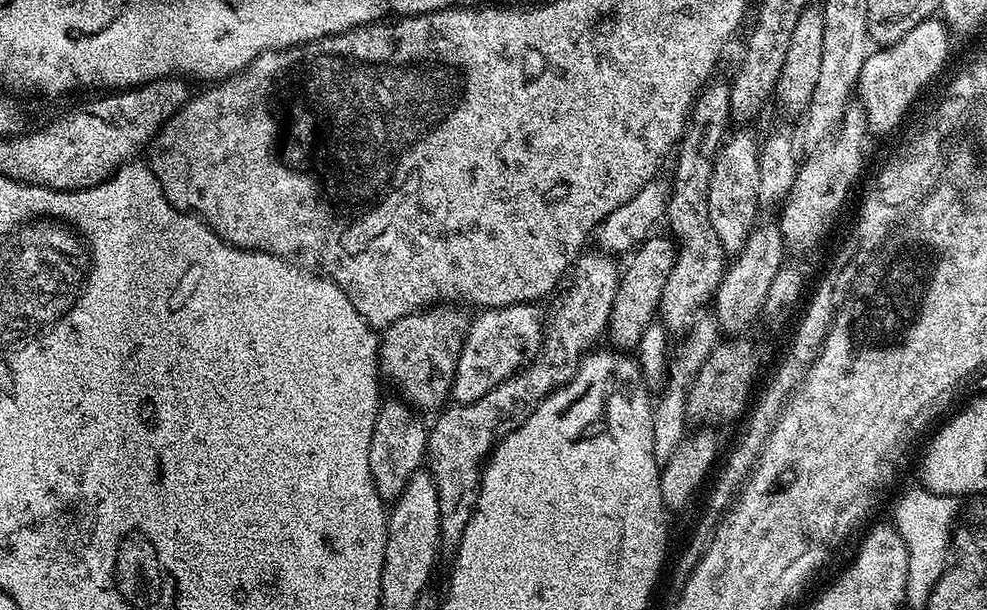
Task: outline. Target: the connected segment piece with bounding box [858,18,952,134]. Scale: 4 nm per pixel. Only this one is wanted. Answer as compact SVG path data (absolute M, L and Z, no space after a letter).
M928 19L908 32L902 40L873 51L862 66L858 85L858 100L864 107L865 118L873 133L892 132L908 107L916 100L920 84L936 76L948 60L948 46L952 38L947 25L941 19Z

